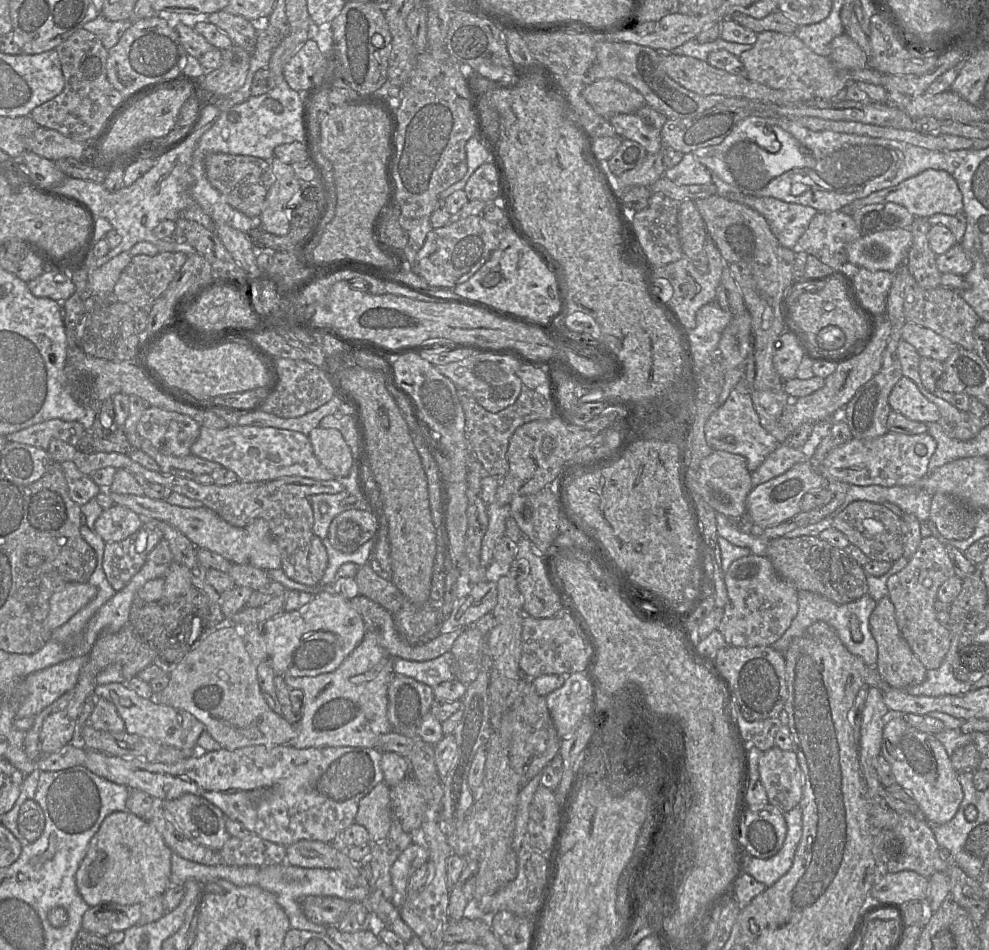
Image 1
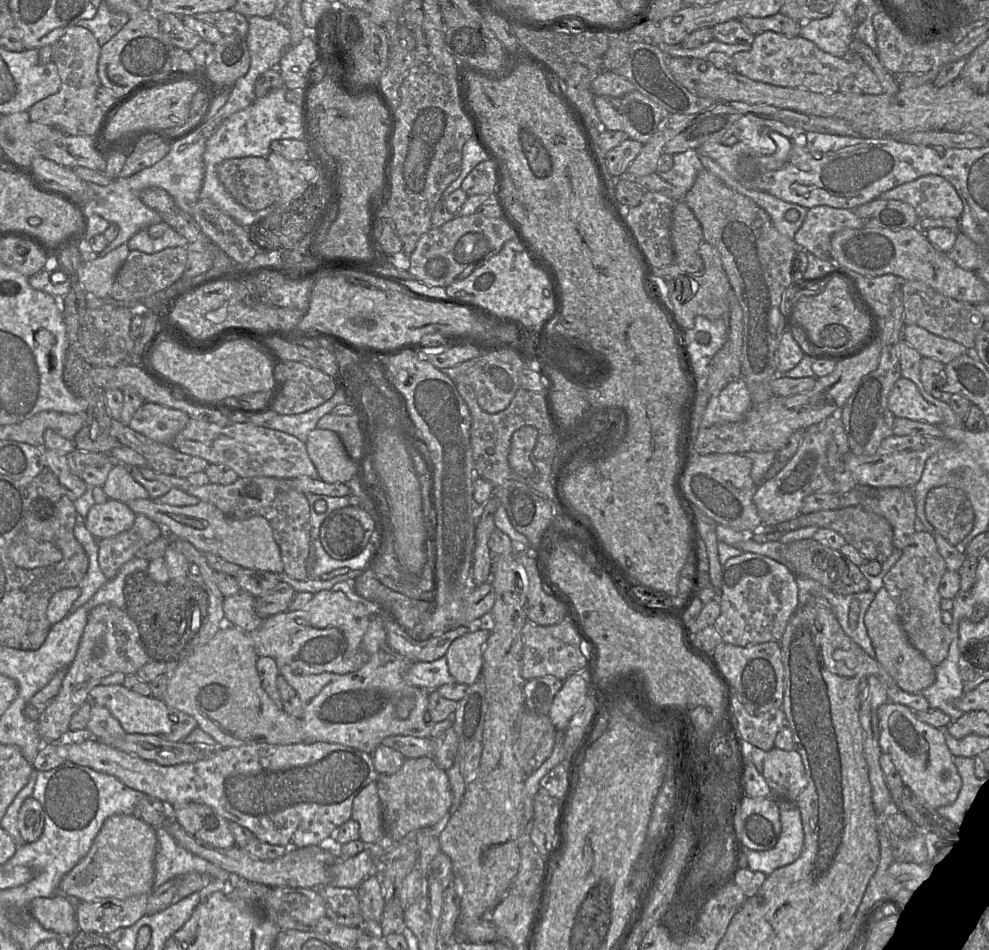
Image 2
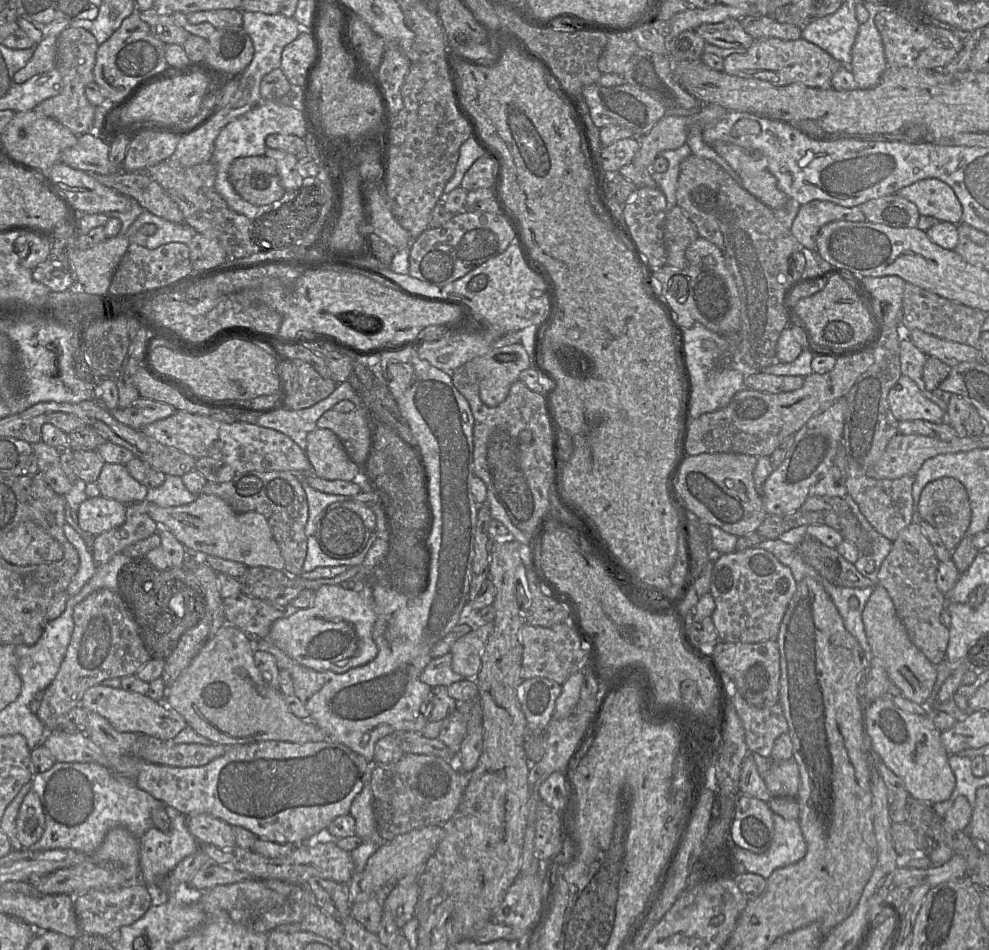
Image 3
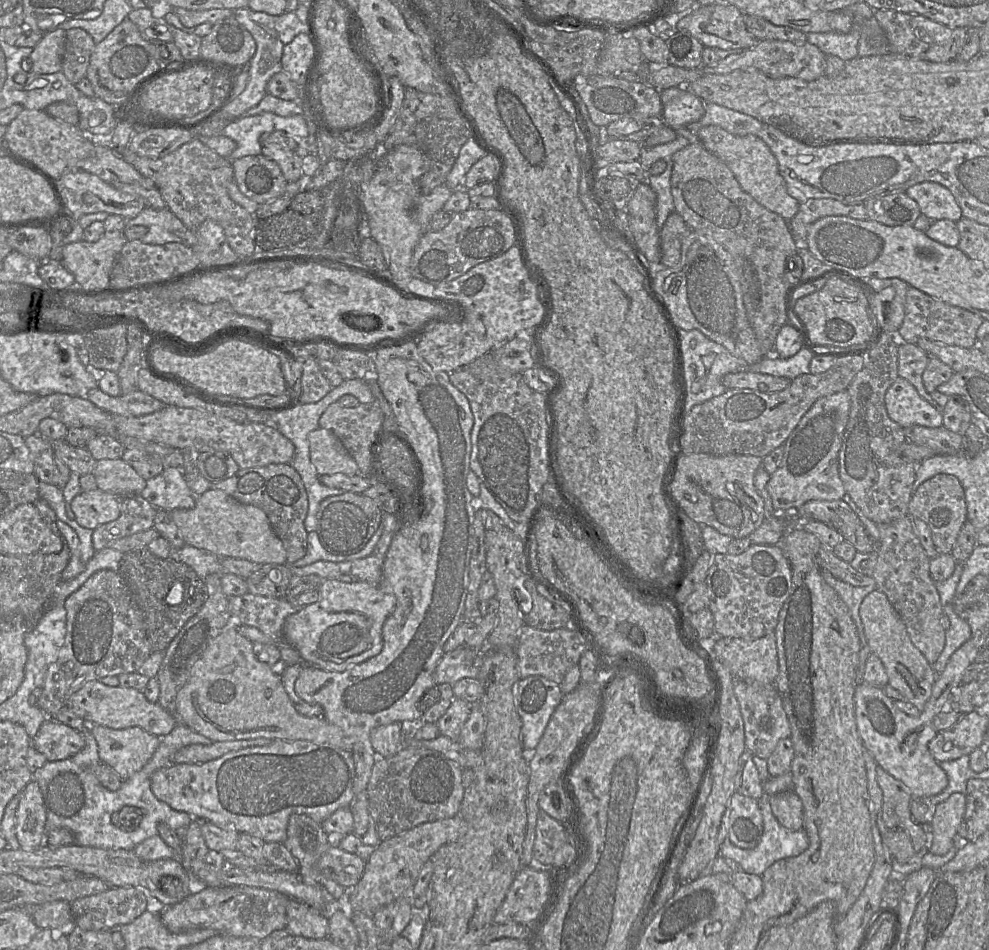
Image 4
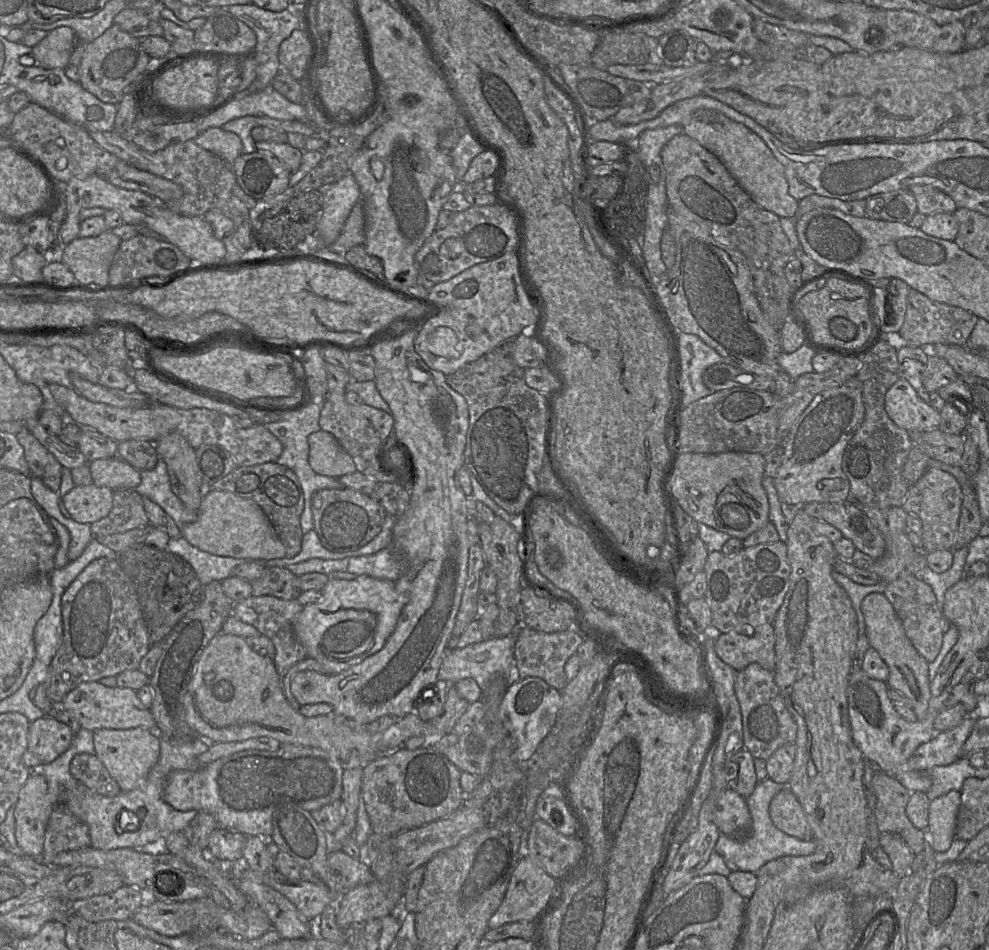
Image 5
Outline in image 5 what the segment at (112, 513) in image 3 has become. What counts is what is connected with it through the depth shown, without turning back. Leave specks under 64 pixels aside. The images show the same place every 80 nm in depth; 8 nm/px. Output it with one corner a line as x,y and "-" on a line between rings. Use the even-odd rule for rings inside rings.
93,483
75,485
61,500
74,521
91,525
111,512
113,492
110,488

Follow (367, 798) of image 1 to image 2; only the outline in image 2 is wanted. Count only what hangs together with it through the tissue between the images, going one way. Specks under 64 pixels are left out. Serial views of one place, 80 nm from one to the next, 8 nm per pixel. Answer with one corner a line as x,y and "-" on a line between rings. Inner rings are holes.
376,782
368,784
354,799
352,819
359,823
360,839
373,844
384,836
382,807

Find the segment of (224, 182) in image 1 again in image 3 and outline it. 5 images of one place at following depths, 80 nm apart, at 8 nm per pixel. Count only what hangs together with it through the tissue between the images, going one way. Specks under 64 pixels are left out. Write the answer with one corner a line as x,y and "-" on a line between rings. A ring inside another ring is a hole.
265,155
235,159
228,178
235,191
253,205
270,207
285,198
276,162

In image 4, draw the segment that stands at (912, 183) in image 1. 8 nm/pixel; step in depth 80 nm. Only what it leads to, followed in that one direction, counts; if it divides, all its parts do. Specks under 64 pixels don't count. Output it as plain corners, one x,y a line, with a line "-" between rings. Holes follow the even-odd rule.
937,182
914,184
905,193
917,202
921,214
933,221
949,219
956,223
962,217
962,210
951,191

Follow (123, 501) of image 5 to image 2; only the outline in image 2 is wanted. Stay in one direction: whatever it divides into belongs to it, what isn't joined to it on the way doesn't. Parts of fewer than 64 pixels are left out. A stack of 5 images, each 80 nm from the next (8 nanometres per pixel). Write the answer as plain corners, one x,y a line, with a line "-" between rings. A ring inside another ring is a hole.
136,515
133,526
116,536
98,540
98,564
107,580
116,577
120,568
136,553
165,531
144,515

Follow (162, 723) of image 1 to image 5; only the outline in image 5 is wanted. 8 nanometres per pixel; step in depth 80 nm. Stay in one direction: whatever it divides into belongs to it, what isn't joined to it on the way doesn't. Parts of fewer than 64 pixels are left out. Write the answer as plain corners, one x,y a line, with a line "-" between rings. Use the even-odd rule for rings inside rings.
98,681
83,682
71,690
62,700
61,706
76,718
81,727
94,732
97,729
146,728
159,735
155,719
131,688
108,687

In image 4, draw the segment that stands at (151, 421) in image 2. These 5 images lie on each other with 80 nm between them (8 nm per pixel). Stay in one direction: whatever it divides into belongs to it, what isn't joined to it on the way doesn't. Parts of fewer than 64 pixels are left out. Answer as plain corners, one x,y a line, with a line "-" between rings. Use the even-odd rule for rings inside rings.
95,388
90,390
85,397
111,415
125,417
143,416
165,407
161,401
139,389
128,394
113,397
99,388

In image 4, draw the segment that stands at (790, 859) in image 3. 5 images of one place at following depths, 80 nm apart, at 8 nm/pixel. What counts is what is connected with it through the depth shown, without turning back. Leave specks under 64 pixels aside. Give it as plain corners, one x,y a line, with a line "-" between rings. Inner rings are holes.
764,792
757,800
763,818
763,833
758,845
753,849
742,849
734,845
727,837
720,847
719,856
713,860
704,874
727,873
731,875
733,872
728,866
728,860
731,860
737,862
742,871
762,876
764,871
776,861
798,856
809,847
810,841
804,829
791,831
777,821
772,813
769,799
770,795

